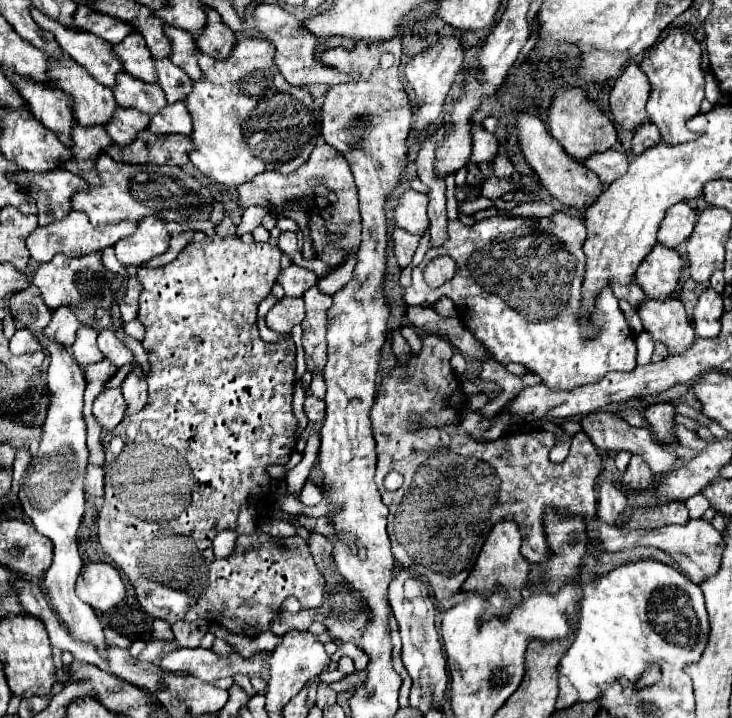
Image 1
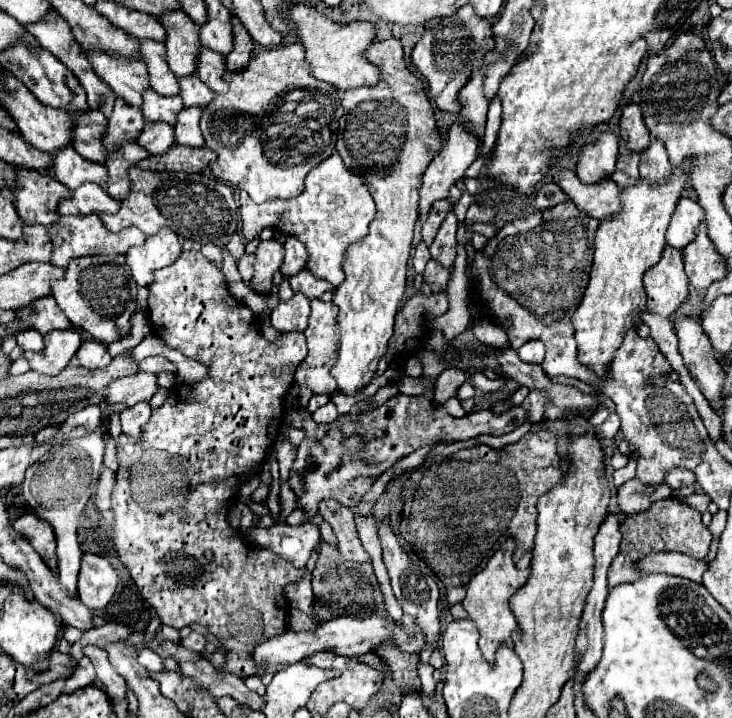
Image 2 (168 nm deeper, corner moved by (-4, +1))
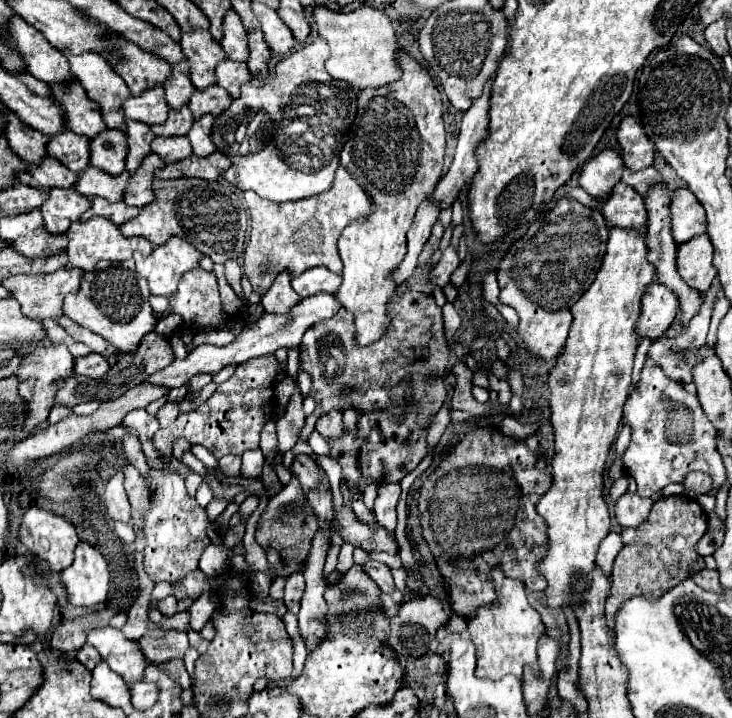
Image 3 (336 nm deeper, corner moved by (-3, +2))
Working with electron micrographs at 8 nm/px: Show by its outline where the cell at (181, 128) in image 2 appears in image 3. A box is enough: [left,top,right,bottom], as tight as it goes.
[187,114,215,156]

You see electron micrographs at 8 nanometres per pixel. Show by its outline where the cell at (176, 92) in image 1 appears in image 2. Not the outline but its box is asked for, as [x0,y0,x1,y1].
[180,75,214,107]

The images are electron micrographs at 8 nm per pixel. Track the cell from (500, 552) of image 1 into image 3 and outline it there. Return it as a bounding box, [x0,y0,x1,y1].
[467,566,545,680]

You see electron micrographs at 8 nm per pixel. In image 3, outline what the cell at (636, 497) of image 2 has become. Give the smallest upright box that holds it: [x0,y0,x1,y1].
[613,492,653,526]

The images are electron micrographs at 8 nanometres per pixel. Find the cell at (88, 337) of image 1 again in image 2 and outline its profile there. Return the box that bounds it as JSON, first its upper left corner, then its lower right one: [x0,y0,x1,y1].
[76,341,112,369]

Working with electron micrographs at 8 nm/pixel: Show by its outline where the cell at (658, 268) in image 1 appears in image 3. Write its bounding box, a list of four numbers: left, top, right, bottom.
[637,280,679,338]

